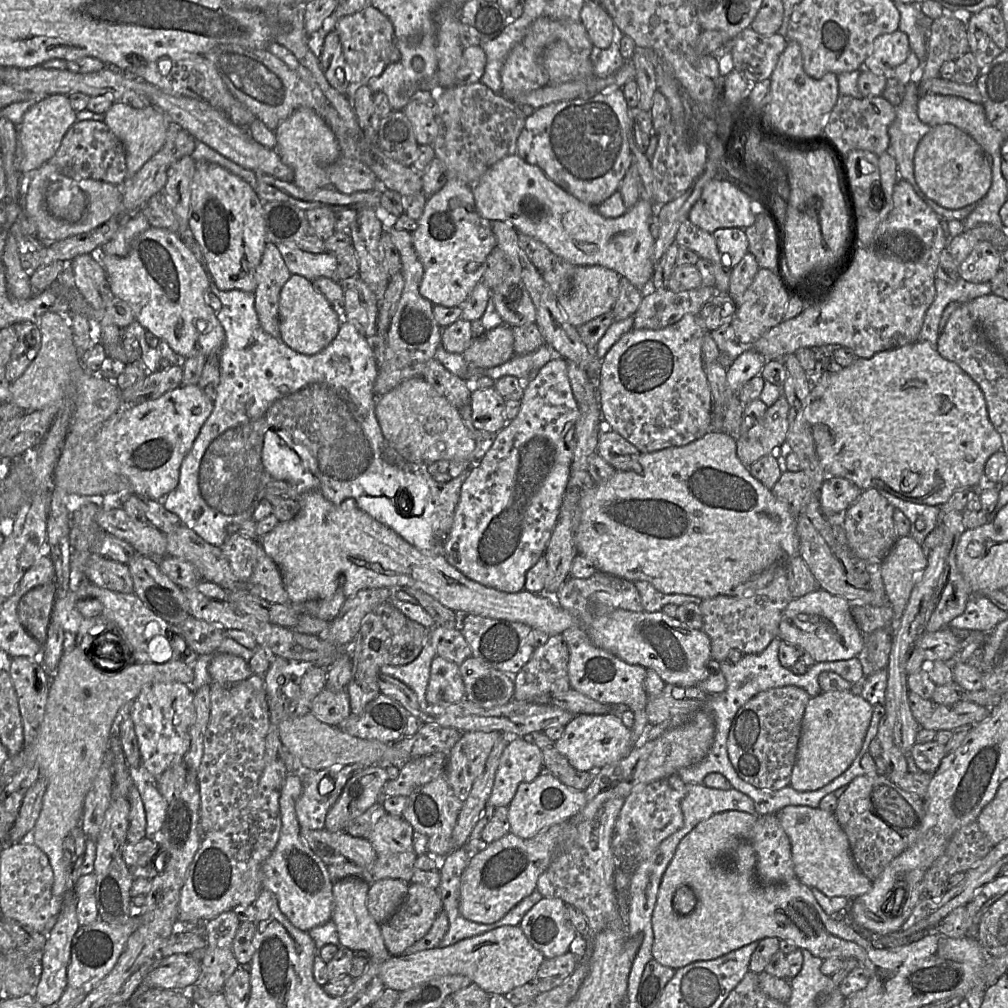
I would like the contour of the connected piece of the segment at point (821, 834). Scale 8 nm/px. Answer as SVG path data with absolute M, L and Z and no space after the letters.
M789 805L780 809L775 815L790 839L794 871L801 883L809 888L818 889L828 897L842 896L850 900L867 893L871 889L872 881L859 870L854 862L847 835L834 813L824 811L820 807Z

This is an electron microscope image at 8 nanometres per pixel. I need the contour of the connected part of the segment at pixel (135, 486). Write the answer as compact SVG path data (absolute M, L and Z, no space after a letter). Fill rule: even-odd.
M197 384L180 385L159 398L122 408L104 423L97 437L101 458L111 457L130 482L133 494L162 501L178 484L180 465L209 417L214 402Z

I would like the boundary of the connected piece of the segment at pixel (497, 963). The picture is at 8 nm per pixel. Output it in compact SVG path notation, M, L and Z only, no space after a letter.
M505 925L477 936L461 940L447 947L435 947L401 956L391 956L380 968L380 978L385 988L404 992L412 987L444 975L463 975L471 979L489 994L506 995L512 989L531 982L545 957L535 949L523 933L520 926Z

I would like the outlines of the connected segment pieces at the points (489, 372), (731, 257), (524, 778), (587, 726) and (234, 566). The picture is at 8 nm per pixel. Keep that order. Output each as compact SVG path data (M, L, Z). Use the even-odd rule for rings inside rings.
M542 345L531 353L514 355L504 364L485 370L482 375L489 376L494 381L504 376L514 376L525 383L555 355L548 345Z
M719 228L713 233L721 255L721 263L726 268L734 268L748 251L748 240L742 228Z
M509 737L499 760L488 804L494 808L508 807L519 784L533 781L541 772L541 749L524 737Z
M617 713L575 715L553 747L567 758L572 768L592 773L621 760L634 748L632 730L621 722Z
M234 533L228 536L220 548L236 578L242 583L247 583L258 561L260 540Z

